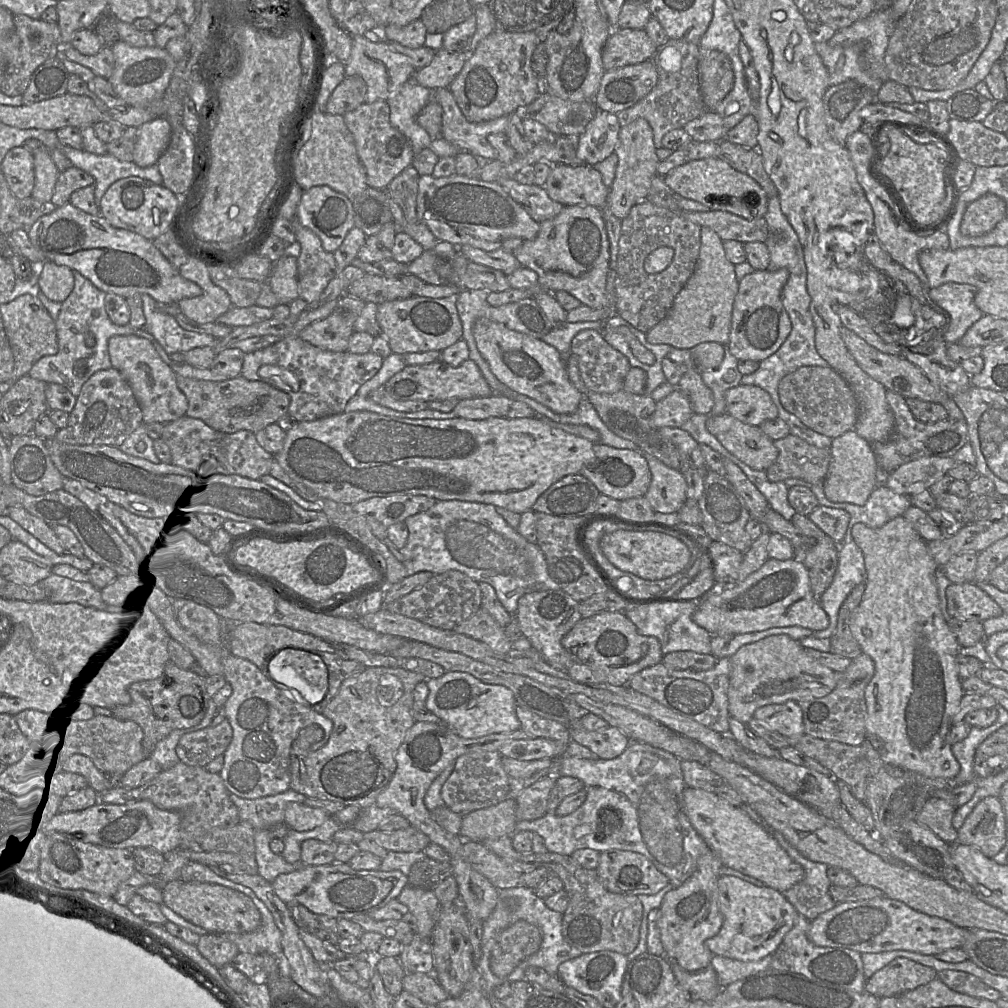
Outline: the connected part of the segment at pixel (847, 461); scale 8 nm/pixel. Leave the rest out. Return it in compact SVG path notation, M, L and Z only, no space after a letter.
M849 430L834 438L830 446L831 460L823 481L824 494L831 502L847 502L864 505L878 485L885 485L885 475L877 464L872 445Z

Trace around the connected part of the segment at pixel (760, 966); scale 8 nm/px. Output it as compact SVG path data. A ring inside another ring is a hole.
M773 954L767 955L756 961L739 960L713 955L711 964L717 974L718 982L723 988L739 979L768 969L772 962L772 955Z

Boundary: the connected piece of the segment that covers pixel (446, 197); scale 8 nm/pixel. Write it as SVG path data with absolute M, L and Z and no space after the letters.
M454 173L448 177L420 176L418 181L417 215L437 241L447 241L456 247L470 245L485 251L502 248L505 240L534 239L540 223L503 189L498 182L486 182L477 177Z

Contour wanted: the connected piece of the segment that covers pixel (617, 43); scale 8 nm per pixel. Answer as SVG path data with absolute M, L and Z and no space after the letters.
M615 28L602 51L604 69L611 70L652 59L657 48L645 29Z

